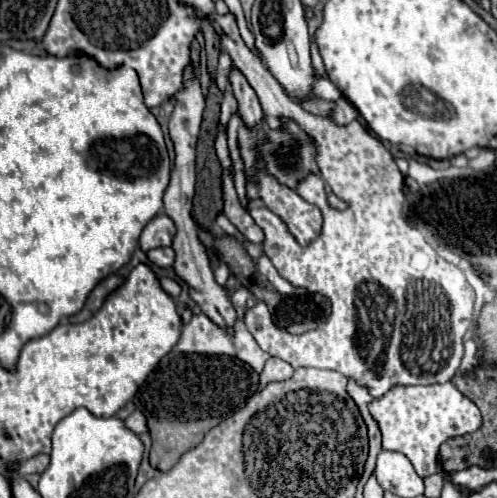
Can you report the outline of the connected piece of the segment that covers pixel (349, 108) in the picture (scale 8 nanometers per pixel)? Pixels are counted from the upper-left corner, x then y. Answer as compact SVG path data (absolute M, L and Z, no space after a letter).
M339 98L335 102L335 112L333 112L333 120L337 124L349 124L351 120L355 120L359 116L359 112L355 110L353 104L349 104L345 98Z

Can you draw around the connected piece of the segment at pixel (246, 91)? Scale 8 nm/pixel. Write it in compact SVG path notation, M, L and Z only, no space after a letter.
M233 68L231 70L231 90L237 98L237 104L239 104L239 116L241 116L241 122L253 130L255 128L255 122L263 122L263 110L261 110L261 104L259 104L259 98L255 94L255 90L249 86L249 82L245 80L245 76Z

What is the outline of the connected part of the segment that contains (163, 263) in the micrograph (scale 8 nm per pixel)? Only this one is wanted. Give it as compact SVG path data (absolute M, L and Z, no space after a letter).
M155 248L155 250L149 250L147 252L149 260L161 268L167 268L173 264L175 260L175 254L173 254L173 248Z

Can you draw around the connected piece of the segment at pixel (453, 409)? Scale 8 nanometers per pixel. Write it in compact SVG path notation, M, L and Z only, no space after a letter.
M453 382L431 386L393 386L385 396L373 398L369 402L369 410L381 430L383 450L405 454L421 478L437 472L437 454L445 440L475 432L481 426L479 408L461 394Z

